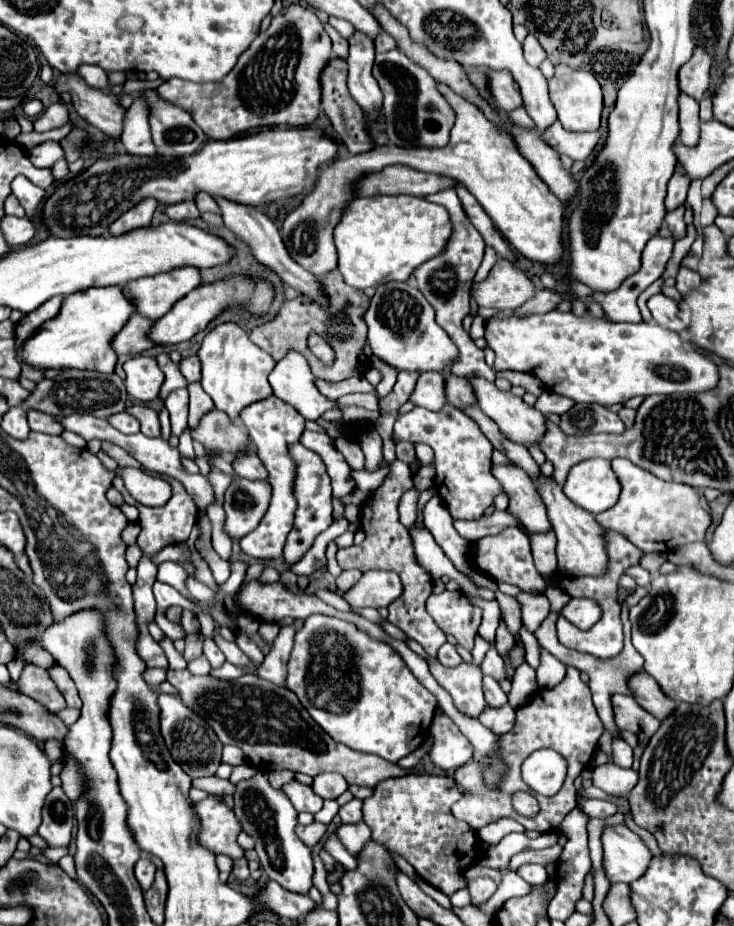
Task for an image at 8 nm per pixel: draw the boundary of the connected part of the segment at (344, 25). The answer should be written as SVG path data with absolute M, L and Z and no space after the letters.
M333 16L329 18L329 24L331 24L331 26L333 26L333 28L335 28L335 30L337 30L337 32L343 36L343 38L349 38L349 34L353 34L353 30L355 30L355 28L353 28L353 26L351 26L347 20L333 18Z

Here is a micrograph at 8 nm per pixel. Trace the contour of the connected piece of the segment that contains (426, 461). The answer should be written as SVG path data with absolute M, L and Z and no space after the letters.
M415 444L417 450L417 458L421 462L421 466L433 466L433 450L427 444Z

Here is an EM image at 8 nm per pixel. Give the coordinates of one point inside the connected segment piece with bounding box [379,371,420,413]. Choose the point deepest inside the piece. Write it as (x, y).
(406, 381)

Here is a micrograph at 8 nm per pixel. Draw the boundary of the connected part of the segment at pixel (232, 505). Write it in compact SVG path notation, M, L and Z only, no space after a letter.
M235 478L225 490L225 526L231 540L239 540L257 528L271 502L271 484Z

